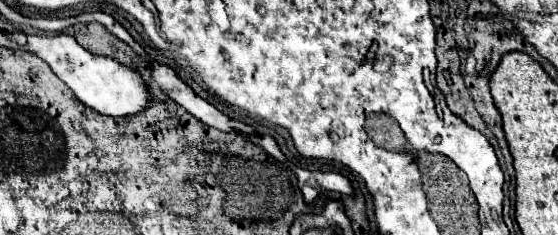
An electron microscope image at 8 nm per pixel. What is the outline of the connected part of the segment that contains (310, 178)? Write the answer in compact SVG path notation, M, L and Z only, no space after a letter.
M292 163L286 165L289 165L290 169L296 174L299 189L301 189L307 205L315 203L319 199L319 195L323 195L327 191L335 191L339 195L355 195L351 183L339 173L310 171Z

